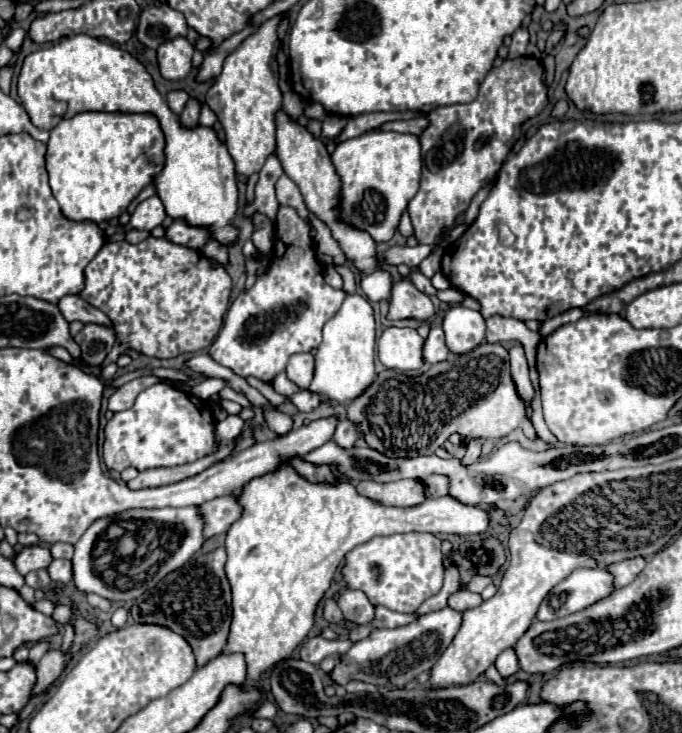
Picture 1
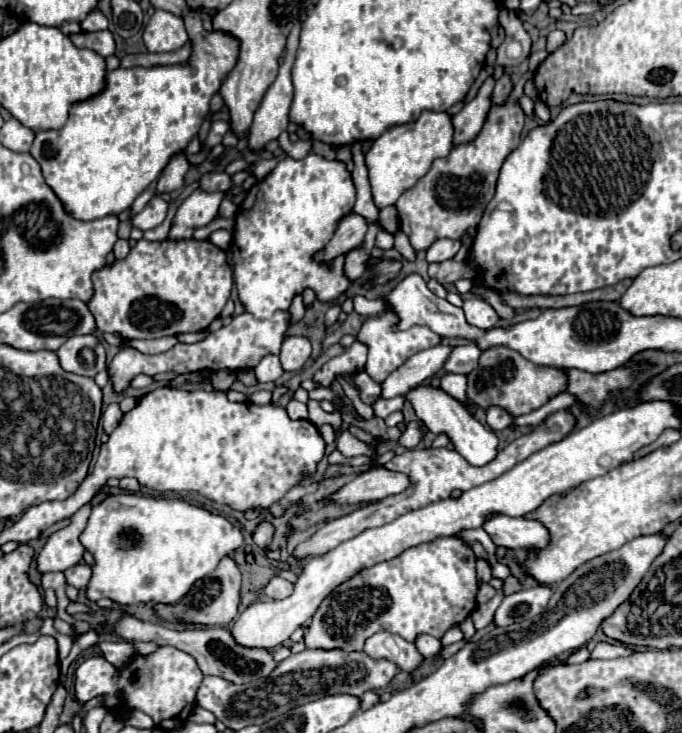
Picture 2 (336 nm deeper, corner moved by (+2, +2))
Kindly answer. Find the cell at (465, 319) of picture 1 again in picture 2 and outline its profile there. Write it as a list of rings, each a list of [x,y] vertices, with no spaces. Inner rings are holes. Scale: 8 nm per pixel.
[[[474,297],[474,299],[468,299],[464,301],[462,305],[464,313],[466,313],[466,321],[474,327],[480,327],[480,329],[490,329],[490,327],[496,327],[500,323],[500,317],[498,313],[492,309],[492,305],[488,305],[484,299],[480,297]]]

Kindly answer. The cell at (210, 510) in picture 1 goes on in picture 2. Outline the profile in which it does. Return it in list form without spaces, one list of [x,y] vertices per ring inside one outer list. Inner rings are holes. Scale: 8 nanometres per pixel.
[[[374,467],[362,475],[358,475],[352,483],[344,485],[336,495],[336,503],[370,503],[380,501],[384,497],[406,491],[410,479],[404,473],[394,473],[384,467]]]

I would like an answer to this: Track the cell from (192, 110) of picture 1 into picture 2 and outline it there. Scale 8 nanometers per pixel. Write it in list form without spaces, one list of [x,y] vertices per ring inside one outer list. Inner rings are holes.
[[[182,153],[172,157],[158,179],[158,187],[156,187],[158,193],[172,193],[172,191],[180,189],[184,185],[184,177],[186,177],[188,169],[190,169],[190,165]]]

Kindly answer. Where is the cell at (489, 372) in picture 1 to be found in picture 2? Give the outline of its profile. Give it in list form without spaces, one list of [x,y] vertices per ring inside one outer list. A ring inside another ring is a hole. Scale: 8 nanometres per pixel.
[[[494,347],[482,351],[478,369],[474,369],[468,375],[468,395],[472,395],[472,401],[476,405],[488,409],[494,403],[510,411],[512,417],[530,413],[546,405],[552,397],[566,393],[566,385],[568,385],[568,377],[564,369],[534,365],[526,361],[518,351],[512,351],[508,347]]]

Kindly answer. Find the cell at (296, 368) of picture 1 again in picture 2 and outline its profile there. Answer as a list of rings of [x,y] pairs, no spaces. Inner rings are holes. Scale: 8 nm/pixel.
[[[286,337],[280,349],[280,363],[284,371],[300,371],[310,357],[310,341],[306,337]]]

